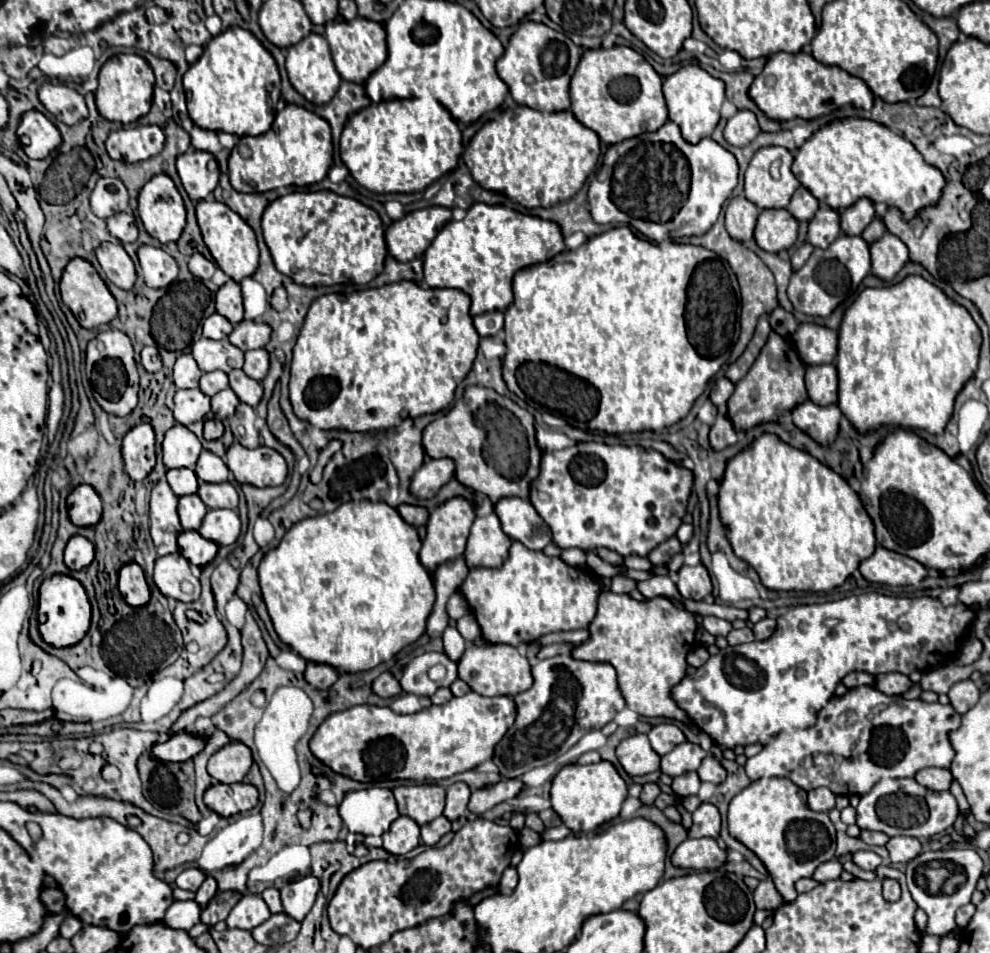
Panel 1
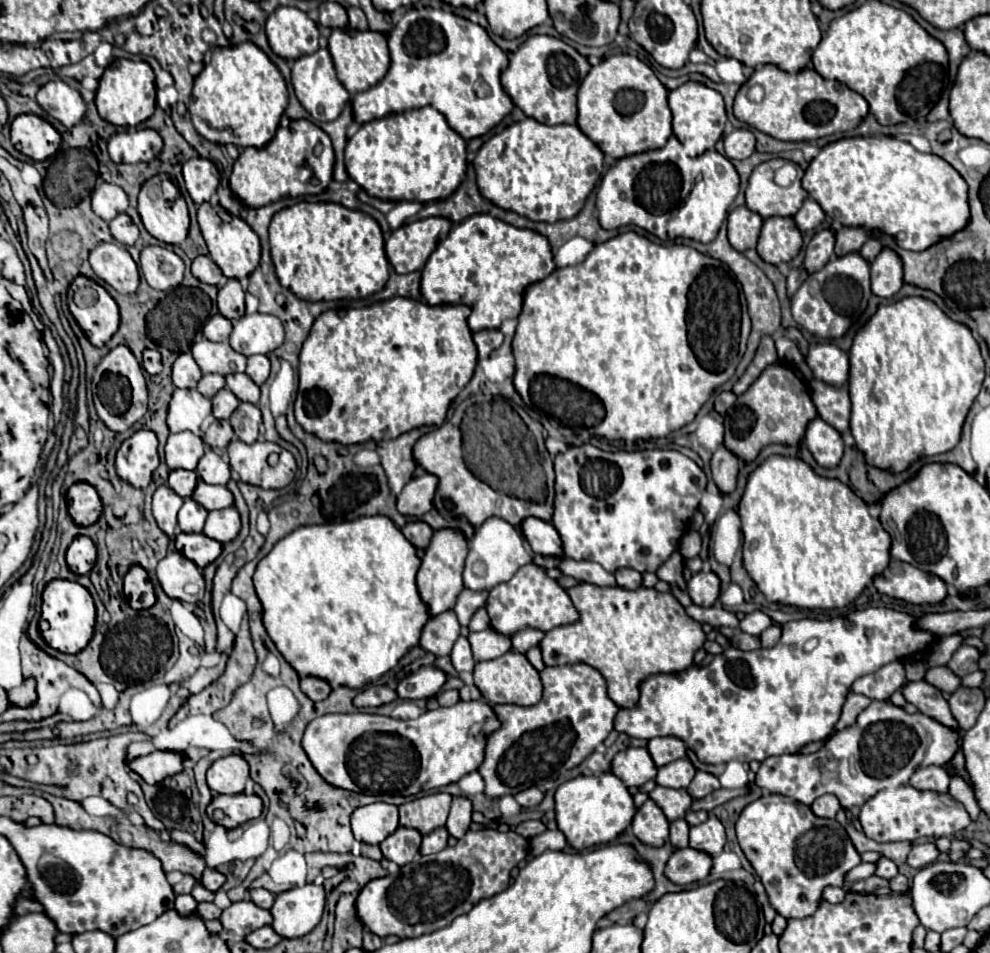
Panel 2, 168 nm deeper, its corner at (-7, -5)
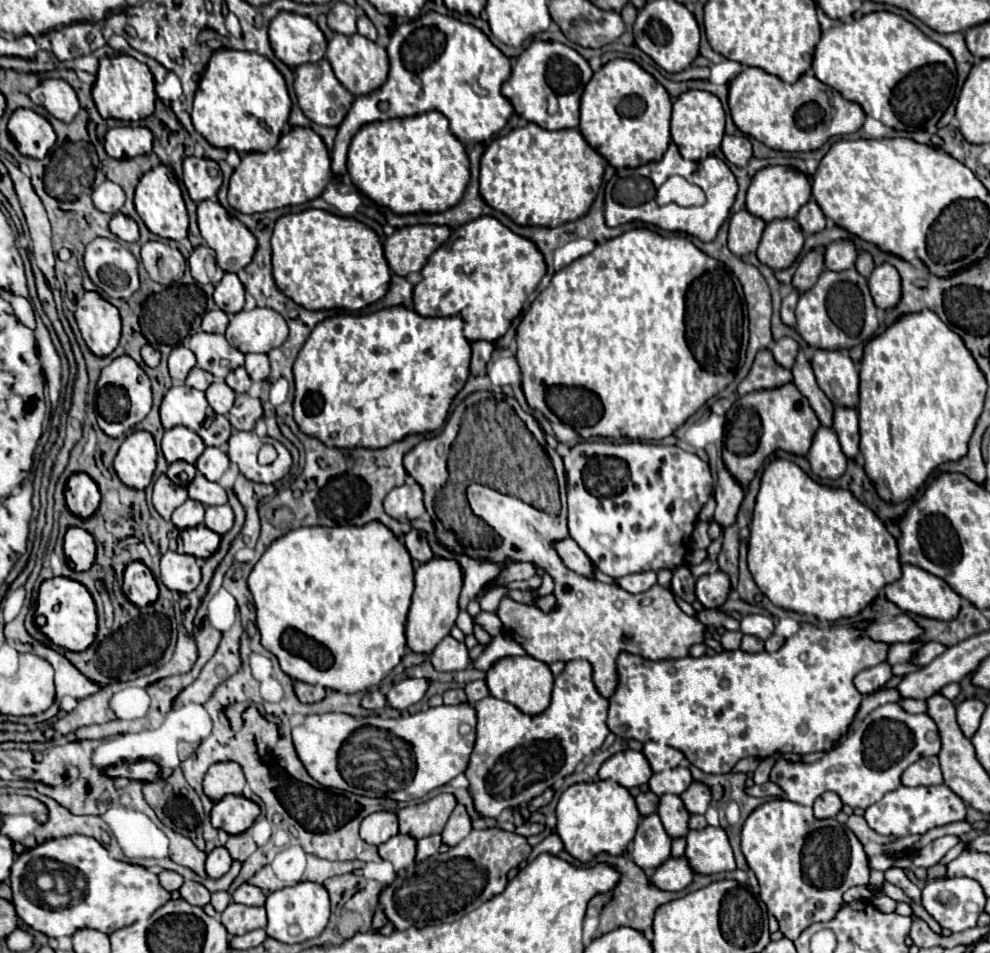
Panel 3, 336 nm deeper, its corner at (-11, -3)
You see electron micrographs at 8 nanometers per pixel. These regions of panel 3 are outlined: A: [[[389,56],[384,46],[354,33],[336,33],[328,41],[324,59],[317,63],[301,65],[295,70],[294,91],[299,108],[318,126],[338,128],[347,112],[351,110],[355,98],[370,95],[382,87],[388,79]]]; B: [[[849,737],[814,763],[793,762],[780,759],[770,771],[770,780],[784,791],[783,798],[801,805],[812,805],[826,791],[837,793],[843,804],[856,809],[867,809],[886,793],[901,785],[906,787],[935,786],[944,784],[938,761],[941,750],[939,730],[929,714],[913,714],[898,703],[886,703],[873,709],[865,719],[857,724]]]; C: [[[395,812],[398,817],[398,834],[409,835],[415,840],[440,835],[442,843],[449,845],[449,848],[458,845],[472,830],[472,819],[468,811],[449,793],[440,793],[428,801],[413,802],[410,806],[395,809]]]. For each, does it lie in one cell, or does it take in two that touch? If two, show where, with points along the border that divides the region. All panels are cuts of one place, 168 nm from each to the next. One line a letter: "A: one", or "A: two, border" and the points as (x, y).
A: two, border (326, 57), (334, 76), (355, 97)
B: two, border (937, 755), (920, 756), (915, 760), (900, 775), (900, 782), (902, 784)
C: two, border (458, 804), (448, 816), (440, 834)

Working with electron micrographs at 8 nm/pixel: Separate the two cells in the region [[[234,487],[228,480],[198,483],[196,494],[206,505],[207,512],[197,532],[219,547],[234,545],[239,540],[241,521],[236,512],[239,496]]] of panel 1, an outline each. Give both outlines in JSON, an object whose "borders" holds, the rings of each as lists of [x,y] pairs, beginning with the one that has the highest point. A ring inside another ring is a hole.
{"borders":[[[[199,481],[196,494],[206,505],[207,509],[231,509],[238,508],[239,496],[230,481],[210,483]]],[[[207,509],[198,533],[221,546],[234,545],[239,540],[240,518],[237,510]]]]}

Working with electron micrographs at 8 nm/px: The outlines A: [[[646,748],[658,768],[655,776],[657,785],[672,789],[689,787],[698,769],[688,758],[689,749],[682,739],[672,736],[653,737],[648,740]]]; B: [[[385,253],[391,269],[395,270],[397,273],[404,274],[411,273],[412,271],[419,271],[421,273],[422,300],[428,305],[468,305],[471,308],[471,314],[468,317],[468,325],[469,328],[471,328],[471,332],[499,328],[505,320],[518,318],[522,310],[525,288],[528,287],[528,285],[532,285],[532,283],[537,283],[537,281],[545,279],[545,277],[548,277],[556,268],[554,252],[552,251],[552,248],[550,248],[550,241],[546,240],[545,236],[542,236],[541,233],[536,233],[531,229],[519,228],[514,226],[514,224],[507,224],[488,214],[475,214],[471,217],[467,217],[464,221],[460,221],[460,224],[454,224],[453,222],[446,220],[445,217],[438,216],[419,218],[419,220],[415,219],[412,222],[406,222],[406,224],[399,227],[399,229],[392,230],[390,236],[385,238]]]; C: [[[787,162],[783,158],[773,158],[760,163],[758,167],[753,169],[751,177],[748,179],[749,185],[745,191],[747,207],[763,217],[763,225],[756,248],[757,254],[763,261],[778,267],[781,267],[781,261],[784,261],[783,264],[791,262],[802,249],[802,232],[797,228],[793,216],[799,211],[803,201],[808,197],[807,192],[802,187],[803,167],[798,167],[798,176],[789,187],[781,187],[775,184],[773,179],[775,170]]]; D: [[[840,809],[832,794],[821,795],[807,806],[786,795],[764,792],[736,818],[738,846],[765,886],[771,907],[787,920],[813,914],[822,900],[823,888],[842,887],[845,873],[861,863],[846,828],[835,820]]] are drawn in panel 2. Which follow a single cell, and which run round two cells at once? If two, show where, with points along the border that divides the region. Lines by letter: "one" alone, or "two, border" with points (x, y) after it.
A: two, border (686, 756), (671, 760), (658, 768)
B: two, border (453, 223), (446, 237), (430, 253), (420, 271)
C: two, border (792, 217), (775, 215), (768, 216), (763, 220)
D: two, border (810, 805), (812, 811), (818, 816), (834, 819)

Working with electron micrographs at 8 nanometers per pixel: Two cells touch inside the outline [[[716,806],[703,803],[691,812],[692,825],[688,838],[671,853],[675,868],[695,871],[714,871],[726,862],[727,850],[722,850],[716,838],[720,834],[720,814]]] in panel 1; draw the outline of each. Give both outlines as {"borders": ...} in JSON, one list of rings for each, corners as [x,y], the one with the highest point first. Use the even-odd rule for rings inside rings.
{"borders":[[[[703,803],[691,812],[692,825],[687,830],[688,838],[718,838],[720,834],[720,814],[716,806]]],[[[686,838],[671,853],[675,868],[714,871],[726,862],[727,850],[722,850],[714,838]]]]}

